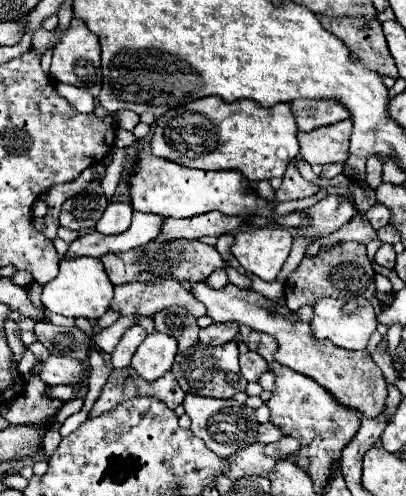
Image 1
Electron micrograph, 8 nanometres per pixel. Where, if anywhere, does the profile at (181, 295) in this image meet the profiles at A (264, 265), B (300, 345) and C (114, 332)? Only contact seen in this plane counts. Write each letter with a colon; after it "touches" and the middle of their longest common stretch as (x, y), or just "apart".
A: apart
B: touches (199, 301)
C: touches (128, 315)

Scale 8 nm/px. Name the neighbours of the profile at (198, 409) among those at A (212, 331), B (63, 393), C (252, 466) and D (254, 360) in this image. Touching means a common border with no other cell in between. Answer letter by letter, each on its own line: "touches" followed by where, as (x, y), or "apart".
A: apart
B: apart
C: touches (242, 447)
D: apart

